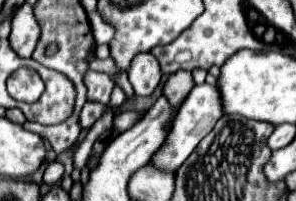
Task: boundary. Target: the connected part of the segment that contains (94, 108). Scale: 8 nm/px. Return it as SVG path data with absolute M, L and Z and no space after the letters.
M87 101L85 103L85 107L83 107L83 111L81 111L81 127L85 129L85 127L91 127L105 111L113 111L113 113L117 113L118 108L113 107L113 109L109 109L107 105L103 105L103 103L99 103L99 101Z

